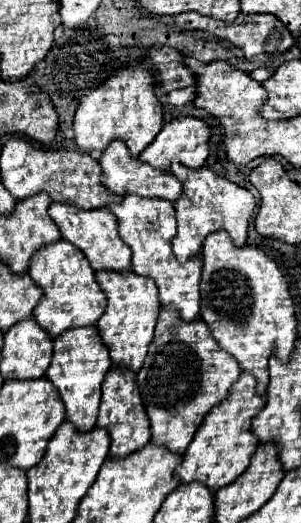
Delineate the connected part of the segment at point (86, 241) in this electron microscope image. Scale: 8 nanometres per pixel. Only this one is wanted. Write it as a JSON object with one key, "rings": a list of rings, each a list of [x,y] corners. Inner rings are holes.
{"rings":[[[53,202],[49,206],[49,216],[57,224],[63,240],[77,246],[89,260],[91,268],[97,270],[109,270],[109,272],[129,272],[131,270],[131,248],[121,240],[117,228],[119,222],[113,212],[107,208],[99,210],[75,210],[71,204],[59,204]]]}

